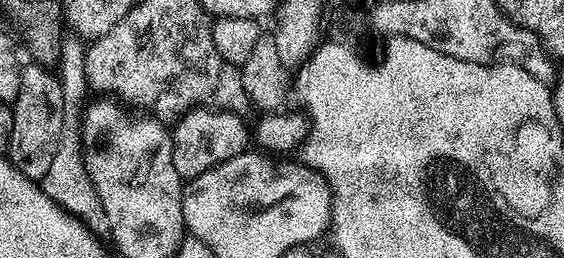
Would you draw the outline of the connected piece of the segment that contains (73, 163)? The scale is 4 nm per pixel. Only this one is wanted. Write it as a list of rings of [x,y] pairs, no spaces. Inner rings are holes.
[[[68,35],[61,40],[58,76],[62,87],[64,125],[62,135],[59,137],[58,150],[55,151],[54,160],[50,163],[50,169],[43,176],[40,186],[44,194],[62,211],[80,220],[92,233],[102,235],[108,230],[108,221],[105,219],[97,192],[93,189],[93,183],[85,171],[84,159],[80,153],[80,134],[77,125],[88,99],[86,93],[90,91],[88,77],[85,75],[86,53],[87,46],[81,38]]]

